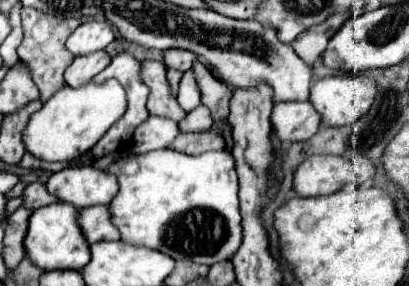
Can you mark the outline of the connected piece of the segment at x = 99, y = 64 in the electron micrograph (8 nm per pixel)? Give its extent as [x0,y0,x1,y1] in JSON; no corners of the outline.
[64,50,112,88]

